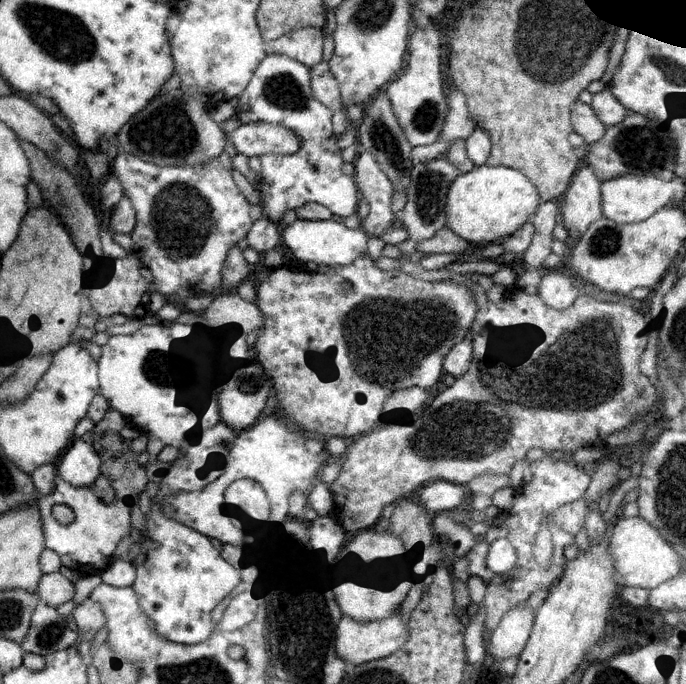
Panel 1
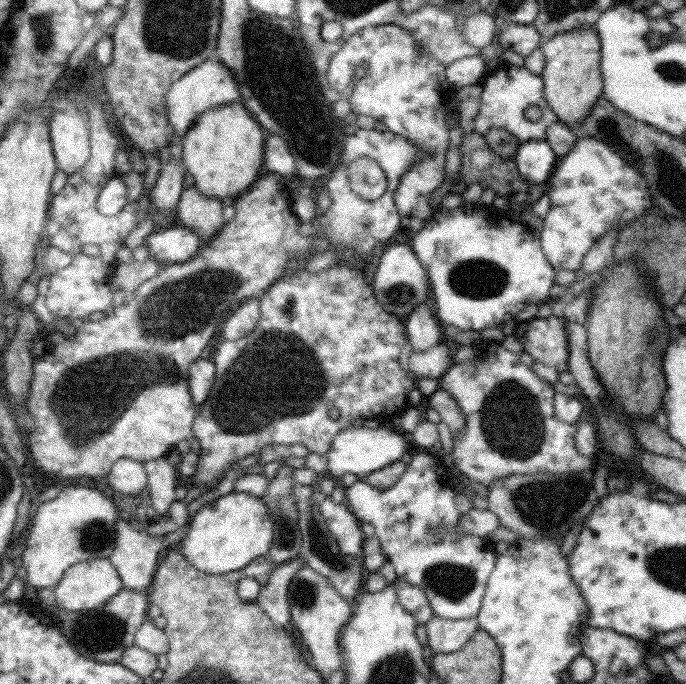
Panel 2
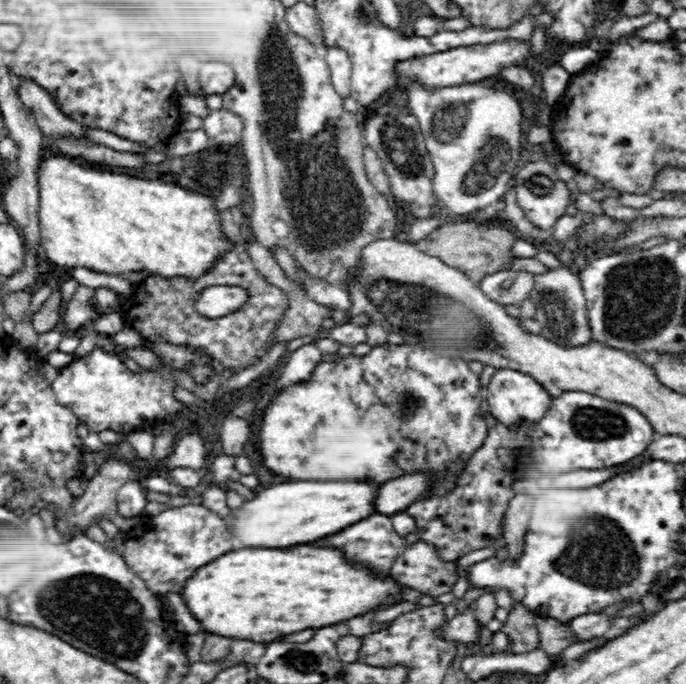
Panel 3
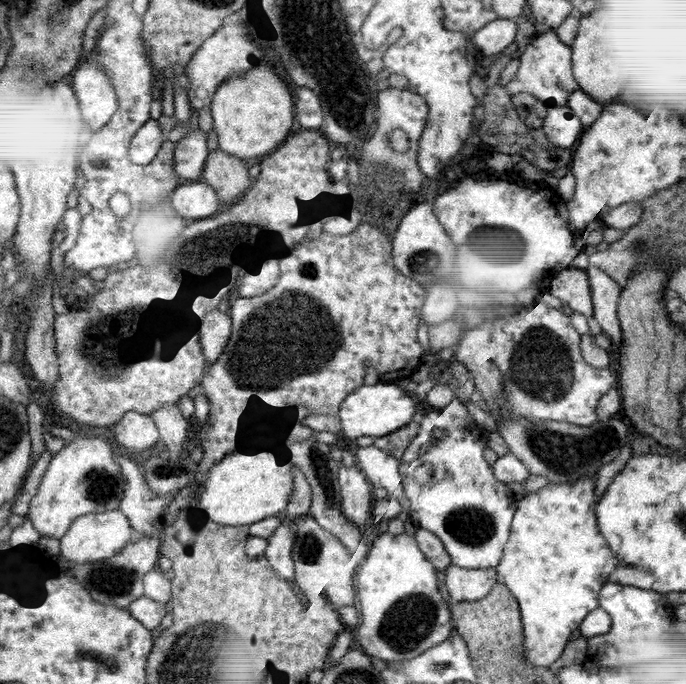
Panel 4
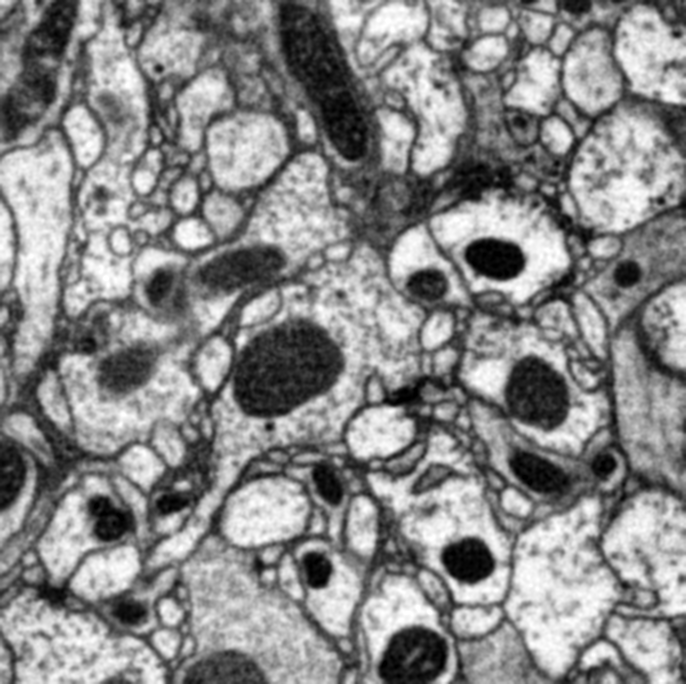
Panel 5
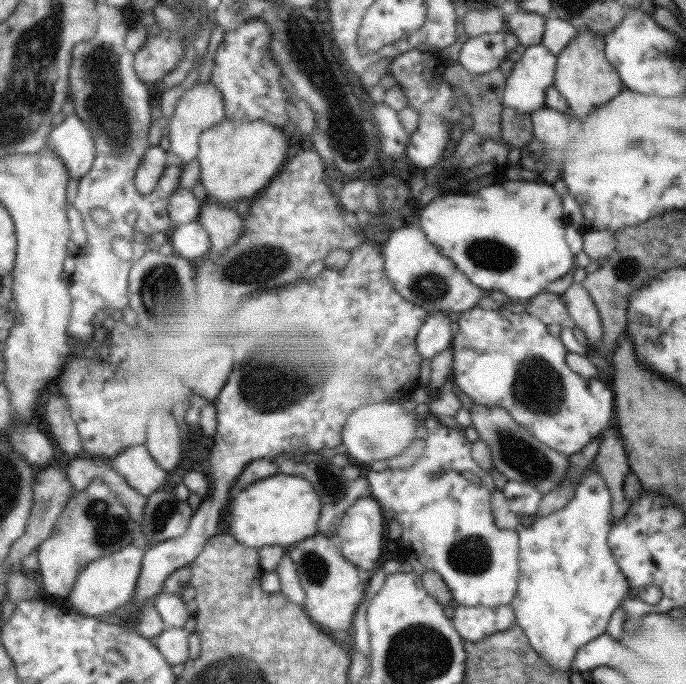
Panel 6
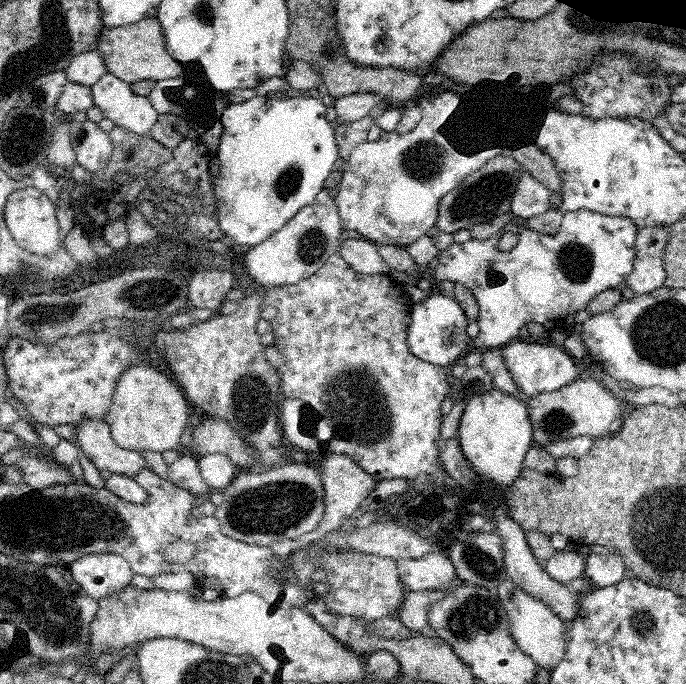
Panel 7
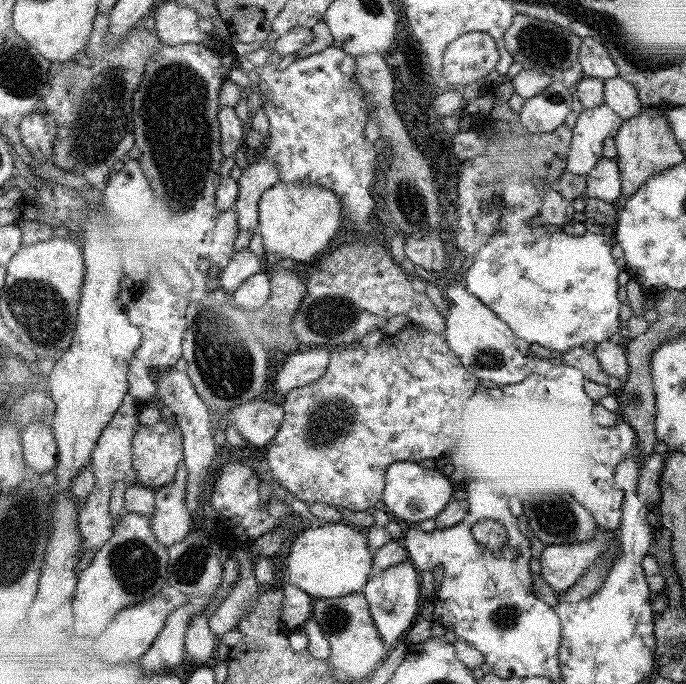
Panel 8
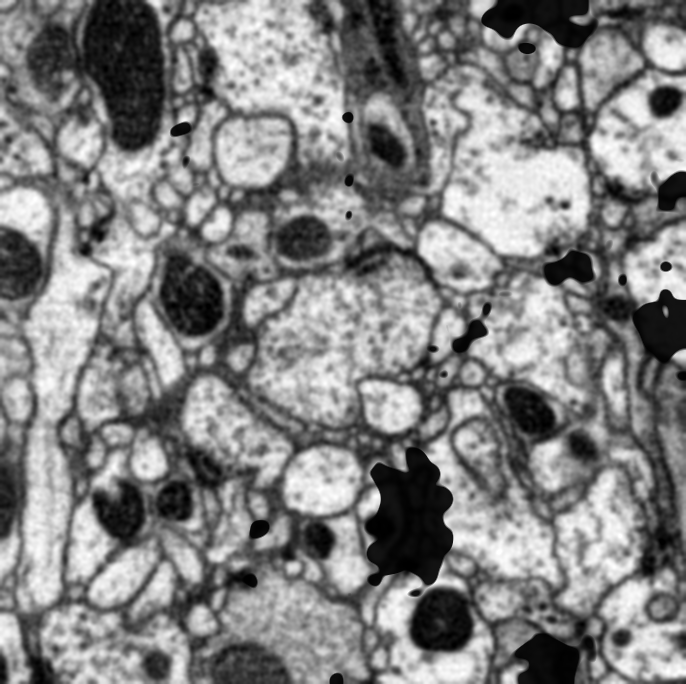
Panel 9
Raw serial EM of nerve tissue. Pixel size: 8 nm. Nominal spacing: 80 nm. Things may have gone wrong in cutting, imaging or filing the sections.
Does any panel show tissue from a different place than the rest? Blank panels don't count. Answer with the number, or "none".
3

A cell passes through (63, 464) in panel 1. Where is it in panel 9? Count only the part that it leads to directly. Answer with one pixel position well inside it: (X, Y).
(566, 87)

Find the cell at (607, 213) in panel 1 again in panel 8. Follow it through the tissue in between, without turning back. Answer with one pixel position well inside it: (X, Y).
(133, 632)

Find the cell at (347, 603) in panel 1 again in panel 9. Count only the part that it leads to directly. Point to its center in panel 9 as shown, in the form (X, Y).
(253, 152)

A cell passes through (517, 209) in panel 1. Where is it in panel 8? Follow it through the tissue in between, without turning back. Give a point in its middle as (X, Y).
(332, 561)

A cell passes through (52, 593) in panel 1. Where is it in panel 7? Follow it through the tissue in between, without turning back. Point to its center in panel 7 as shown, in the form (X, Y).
(77, 98)

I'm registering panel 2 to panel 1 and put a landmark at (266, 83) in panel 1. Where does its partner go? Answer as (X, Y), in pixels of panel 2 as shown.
(471, 585)

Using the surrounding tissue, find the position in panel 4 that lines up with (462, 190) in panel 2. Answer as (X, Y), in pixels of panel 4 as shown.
(488, 157)

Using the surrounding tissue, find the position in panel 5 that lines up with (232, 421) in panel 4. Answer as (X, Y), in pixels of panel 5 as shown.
(240, 448)

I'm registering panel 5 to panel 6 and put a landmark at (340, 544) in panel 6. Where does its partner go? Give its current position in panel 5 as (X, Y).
(337, 544)

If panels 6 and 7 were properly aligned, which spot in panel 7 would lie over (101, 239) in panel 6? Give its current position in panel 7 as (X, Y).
(192, 558)

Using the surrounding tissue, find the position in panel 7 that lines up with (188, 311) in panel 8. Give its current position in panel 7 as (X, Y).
(230, 536)

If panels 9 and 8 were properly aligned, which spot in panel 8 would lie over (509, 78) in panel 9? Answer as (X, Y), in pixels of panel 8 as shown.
(545, 160)

